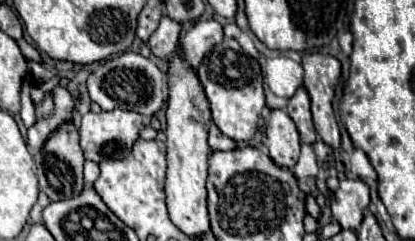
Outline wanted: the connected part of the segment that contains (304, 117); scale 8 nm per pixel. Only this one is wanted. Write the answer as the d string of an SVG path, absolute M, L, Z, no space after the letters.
M299 88L293 94L293 98L287 104L287 114L295 122L299 134L301 134L301 142L313 144L317 140L317 136L315 136L315 128L313 128L313 118L311 118L311 98L305 88Z

